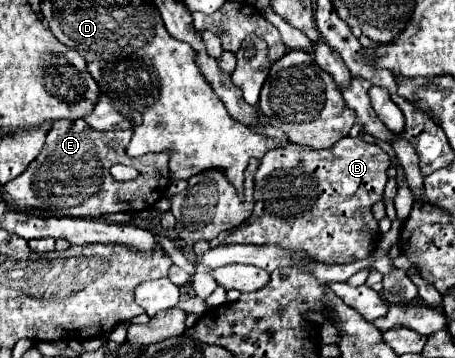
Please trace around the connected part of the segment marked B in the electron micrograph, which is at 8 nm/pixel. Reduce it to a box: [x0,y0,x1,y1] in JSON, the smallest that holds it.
[211,137,391,265]

